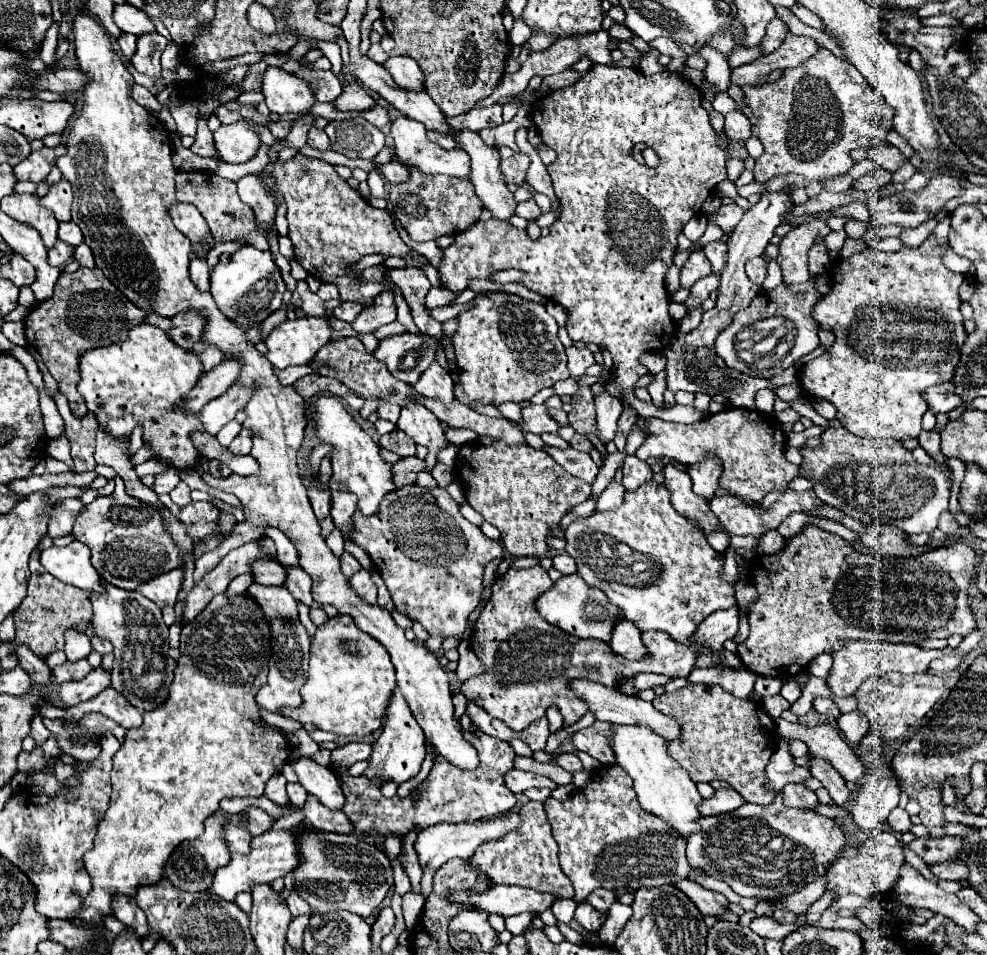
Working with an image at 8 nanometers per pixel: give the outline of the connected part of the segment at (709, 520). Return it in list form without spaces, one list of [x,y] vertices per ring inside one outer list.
[[[667,465],[663,469],[663,485],[667,487],[669,495],[671,495],[671,505],[683,513],[685,517],[693,519],[699,523],[701,531],[705,535],[709,535],[715,529],[721,529],[717,517],[711,513],[709,503],[693,493],[693,485],[691,485],[691,477],[687,471],[679,471],[673,465]]]

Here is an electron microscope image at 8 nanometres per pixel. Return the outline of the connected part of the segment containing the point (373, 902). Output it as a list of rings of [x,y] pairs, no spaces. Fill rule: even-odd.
[[[305,831],[299,835],[301,865],[295,873],[297,893],[311,905],[313,913],[351,911],[359,917],[369,917],[385,899],[393,885],[393,867],[385,853],[375,845],[341,833]]]

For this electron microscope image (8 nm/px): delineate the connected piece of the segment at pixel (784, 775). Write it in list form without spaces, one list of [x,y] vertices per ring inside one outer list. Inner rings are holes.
[[[779,741],[775,747],[775,753],[771,755],[771,761],[765,769],[767,773],[767,785],[771,785],[771,789],[781,791],[783,785],[787,783],[803,783],[805,779],[811,777],[807,767],[795,767],[793,765],[793,757],[789,755],[789,745],[785,741]]]

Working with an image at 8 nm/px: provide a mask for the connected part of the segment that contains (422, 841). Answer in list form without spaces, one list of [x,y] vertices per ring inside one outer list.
[[[515,811],[503,815],[503,817],[495,817],[495,819],[487,819],[487,821],[471,821],[471,823],[439,823],[433,827],[427,827],[419,833],[417,841],[415,841],[415,851],[419,857],[419,865],[423,869],[423,877],[421,877],[421,895],[426,901],[427,897],[433,889],[433,877],[435,871],[447,863],[453,857],[461,857],[467,859],[471,857],[471,853],[475,851],[475,847],[479,847],[483,841],[491,841],[491,839],[499,839],[503,837],[503,833],[517,829],[519,825],[519,815]]]

